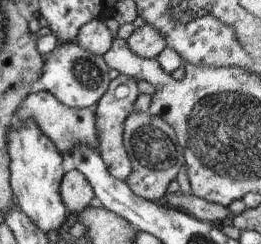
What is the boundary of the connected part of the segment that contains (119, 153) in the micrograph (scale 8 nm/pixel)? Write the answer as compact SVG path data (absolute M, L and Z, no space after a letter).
M120 74L112 79L108 91L95 105L95 130L98 131L98 149L106 163L108 173L119 180L126 180L132 171L130 158L123 143L124 122L134 111L134 102L138 98L138 87L131 76Z

